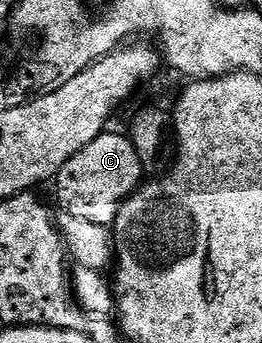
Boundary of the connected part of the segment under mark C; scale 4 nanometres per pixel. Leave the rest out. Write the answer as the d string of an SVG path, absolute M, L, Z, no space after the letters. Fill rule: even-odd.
M103 133L96 137L96 141L92 141L92 145L84 145L84 149L80 149L76 157L69 159L56 176L61 210L101 227L113 224L116 213L122 208L122 202L138 190L144 179L144 162L137 155L129 138L125 134L110 134Z

